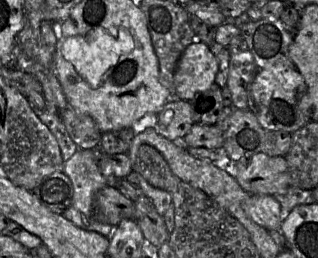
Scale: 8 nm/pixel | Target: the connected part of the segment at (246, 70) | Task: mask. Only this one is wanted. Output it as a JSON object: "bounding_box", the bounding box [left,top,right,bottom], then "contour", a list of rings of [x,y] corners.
{"bounding_box":[226,50,258,109],"contour":[[[248,50],[230,55],[226,86],[230,90],[232,104],[236,109],[248,109],[250,86],[258,70]]]}

